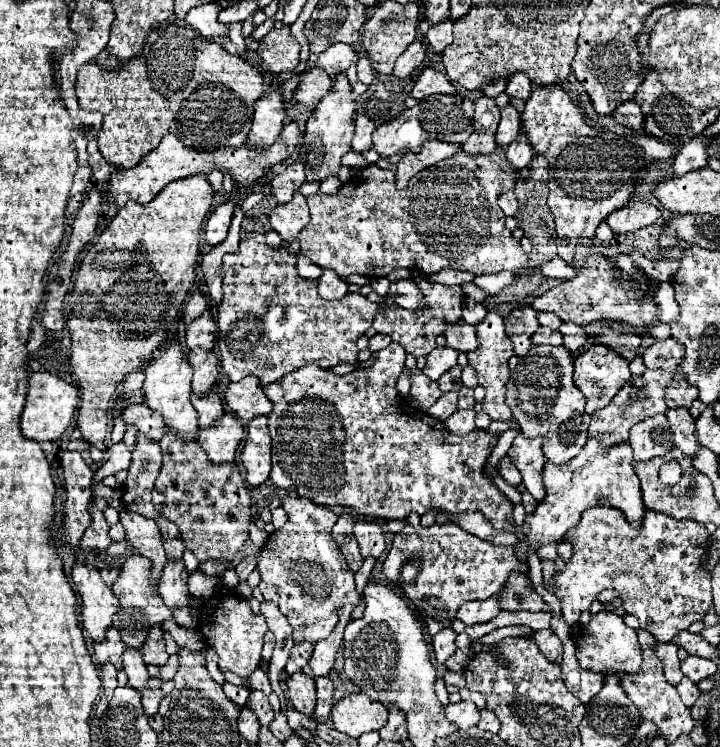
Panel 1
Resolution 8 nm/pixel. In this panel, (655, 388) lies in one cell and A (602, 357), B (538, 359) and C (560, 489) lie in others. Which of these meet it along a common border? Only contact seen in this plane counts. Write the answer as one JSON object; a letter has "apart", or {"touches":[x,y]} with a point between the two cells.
{"A":{"touches":[614,396]},"B":{"touches":[588,427]},"C":{"touches":[609,447]}}

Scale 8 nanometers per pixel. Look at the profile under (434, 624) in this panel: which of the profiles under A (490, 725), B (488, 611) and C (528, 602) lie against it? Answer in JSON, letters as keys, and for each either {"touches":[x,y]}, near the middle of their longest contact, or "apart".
{"A":"apart","B":{"touches":[474,599]},"C":{"touches":[509,577]}}

